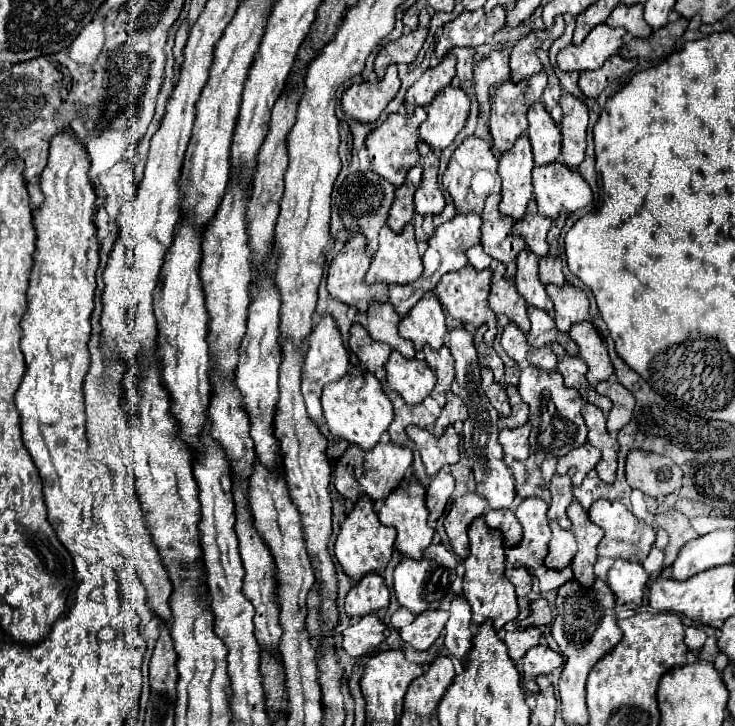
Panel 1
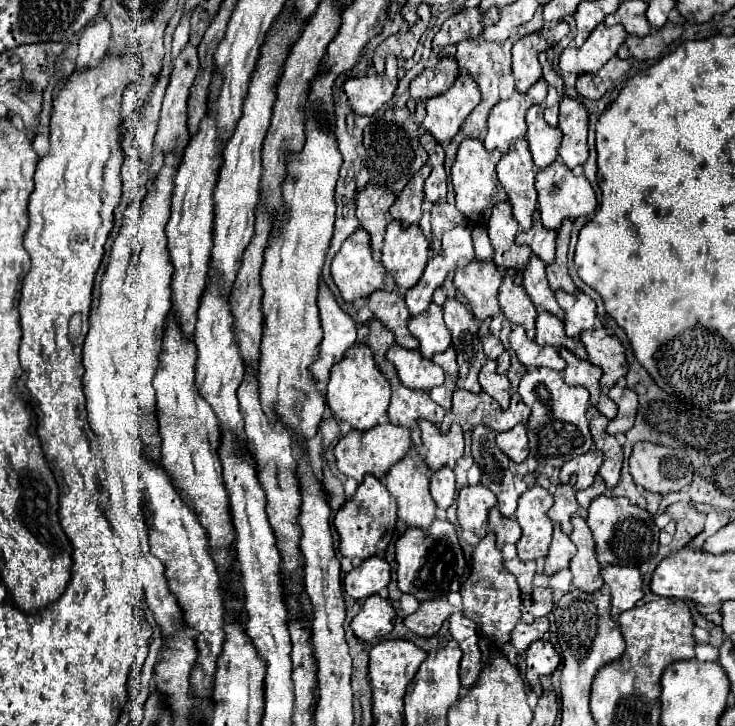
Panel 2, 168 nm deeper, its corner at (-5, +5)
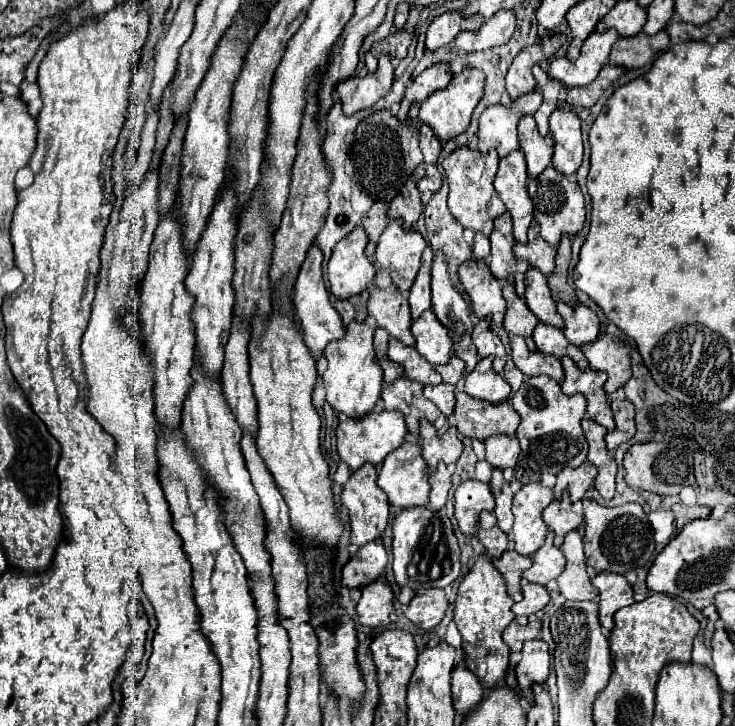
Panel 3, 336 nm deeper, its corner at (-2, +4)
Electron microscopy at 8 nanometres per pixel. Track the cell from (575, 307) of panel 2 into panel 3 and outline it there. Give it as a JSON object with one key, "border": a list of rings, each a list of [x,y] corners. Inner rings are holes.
{"border":[[[557,304],[557,310],[561,314],[561,318],[565,320],[565,336],[571,344],[575,346],[583,346],[589,344],[593,340],[597,340],[599,336],[599,318],[593,310],[589,310],[583,304],[577,306],[569,306],[569,304]]]}

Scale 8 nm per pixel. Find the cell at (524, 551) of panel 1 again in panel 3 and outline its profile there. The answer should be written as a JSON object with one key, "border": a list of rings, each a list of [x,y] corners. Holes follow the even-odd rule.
{"border":[[[529,482],[513,496],[513,536],[515,550],[523,556],[533,556],[537,548],[543,546],[547,526],[541,518],[541,512],[553,502],[553,490],[539,484]]]}

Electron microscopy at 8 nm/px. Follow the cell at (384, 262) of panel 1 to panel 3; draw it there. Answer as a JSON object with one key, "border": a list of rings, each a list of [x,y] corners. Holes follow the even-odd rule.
{"border":[[[391,220],[385,228],[385,232],[381,234],[379,238],[379,244],[377,244],[377,252],[375,252],[375,258],[379,262],[379,266],[391,274],[393,278],[393,284],[401,290],[401,292],[409,292],[413,282],[415,282],[415,276],[417,276],[417,270],[419,270],[419,264],[421,264],[421,254],[425,250],[427,242],[423,240],[423,236],[415,230],[403,230],[403,222],[401,220]]]}

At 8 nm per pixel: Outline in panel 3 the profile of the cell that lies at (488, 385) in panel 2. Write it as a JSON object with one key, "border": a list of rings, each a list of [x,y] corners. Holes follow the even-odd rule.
{"border":[[[483,358],[475,370],[471,374],[465,376],[465,392],[473,398],[479,398],[479,400],[485,400],[489,404],[499,404],[499,402],[505,402],[511,394],[511,386],[507,384],[507,380],[497,374],[493,368],[491,368],[491,362],[493,358]]]}

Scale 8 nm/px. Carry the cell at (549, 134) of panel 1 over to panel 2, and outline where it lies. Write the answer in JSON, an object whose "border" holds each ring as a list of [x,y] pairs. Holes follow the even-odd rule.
{"border":[[[532,105],[526,113],[528,123],[528,145],[534,157],[534,165],[544,169],[558,159],[558,147],[562,141],[562,133],[558,127],[548,127],[544,121],[544,107]]]}

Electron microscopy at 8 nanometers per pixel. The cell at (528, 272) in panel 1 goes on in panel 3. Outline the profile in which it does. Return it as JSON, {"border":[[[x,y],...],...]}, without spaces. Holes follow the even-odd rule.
{"border":[[[531,268],[525,274],[525,286],[527,286],[525,302],[529,310],[539,318],[539,322],[563,328],[563,318],[557,314],[555,302],[551,298],[551,290],[547,286],[547,278],[537,268]]]}

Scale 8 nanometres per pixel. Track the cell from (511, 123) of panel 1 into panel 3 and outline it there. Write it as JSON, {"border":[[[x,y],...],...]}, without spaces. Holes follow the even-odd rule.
{"border":[[[539,90],[517,98],[511,106],[493,104],[485,108],[485,112],[479,116],[479,134],[477,134],[479,152],[485,154],[487,150],[495,148],[499,158],[505,158],[507,154],[517,150],[519,148],[517,122],[523,116],[533,116],[537,112],[537,106],[541,106]]]}

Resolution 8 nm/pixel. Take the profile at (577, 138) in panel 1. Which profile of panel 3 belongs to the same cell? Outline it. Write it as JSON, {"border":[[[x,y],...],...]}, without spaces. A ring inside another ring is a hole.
{"border":[[[557,108],[549,118],[549,134],[555,142],[553,166],[565,176],[577,172],[583,160],[583,142],[581,142],[581,120],[575,112]]]}

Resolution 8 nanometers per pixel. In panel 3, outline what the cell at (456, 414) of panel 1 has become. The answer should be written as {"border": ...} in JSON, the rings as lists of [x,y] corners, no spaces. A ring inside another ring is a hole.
{"border":[[[455,392],[457,404],[451,422],[467,438],[485,440],[489,436],[513,436],[519,426],[519,416],[509,402],[489,404],[465,392]]]}

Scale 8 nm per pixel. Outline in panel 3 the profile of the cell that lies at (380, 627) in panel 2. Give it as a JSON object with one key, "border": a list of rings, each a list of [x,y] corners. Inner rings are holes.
{"border":[[[377,578],[363,588],[363,596],[357,602],[359,622],[363,626],[385,626],[389,624],[389,614],[393,612],[393,590],[385,578]]]}

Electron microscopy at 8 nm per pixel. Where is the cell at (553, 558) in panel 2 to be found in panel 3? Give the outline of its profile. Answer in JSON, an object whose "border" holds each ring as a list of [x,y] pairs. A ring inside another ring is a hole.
{"border":[[[549,530],[545,544],[533,554],[533,566],[529,570],[525,570],[525,574],[523,574],[523,578],[527,582],[545,586],[549,580],[555,580],[561,574],[561,570],[565,566],[565,556],[559,548],[553,546],[553,536],[555,534]]]}

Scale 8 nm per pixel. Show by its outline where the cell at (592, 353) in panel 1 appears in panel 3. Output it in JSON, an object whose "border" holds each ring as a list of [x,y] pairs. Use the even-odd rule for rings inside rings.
{"border":[[[609,334],[599,336],[595,342],[581,346],[585,358],[589,360],[591,370],[601,370],[609,374],[609,380],[605,382],[605,392],[611,394],[617,388],[625,386],[625,382],[631,378],[631,346],[629,342],[623,342],[619,338],[613,338]]]}

